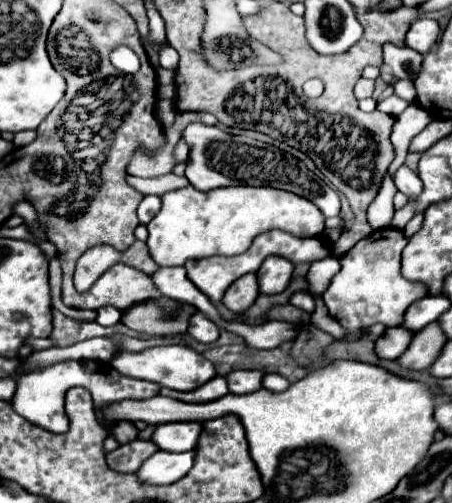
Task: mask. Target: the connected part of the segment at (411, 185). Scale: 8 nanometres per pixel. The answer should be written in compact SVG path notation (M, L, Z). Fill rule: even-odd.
M399 167L395 173L395 185L401 193L405 193L407 197L417 197L423 189L423 183L419 179L417 173L413 173L409 167Z

